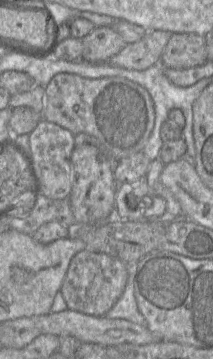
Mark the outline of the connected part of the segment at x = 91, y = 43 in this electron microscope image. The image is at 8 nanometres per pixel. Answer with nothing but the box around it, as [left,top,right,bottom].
[82,25,126,63]

